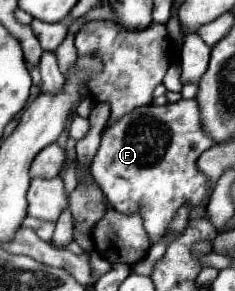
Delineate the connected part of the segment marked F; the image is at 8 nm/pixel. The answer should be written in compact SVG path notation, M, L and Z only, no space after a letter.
M179 100L165 106L149 104L125 114L103 132L89 172L115 210L135 212L137 208L149 208L149 214L141 214L145 230L153 242L159 242L181 204L189 202L195 208L207 202L207 178L197 170L195 162L213 144L199 130L195 100Z

